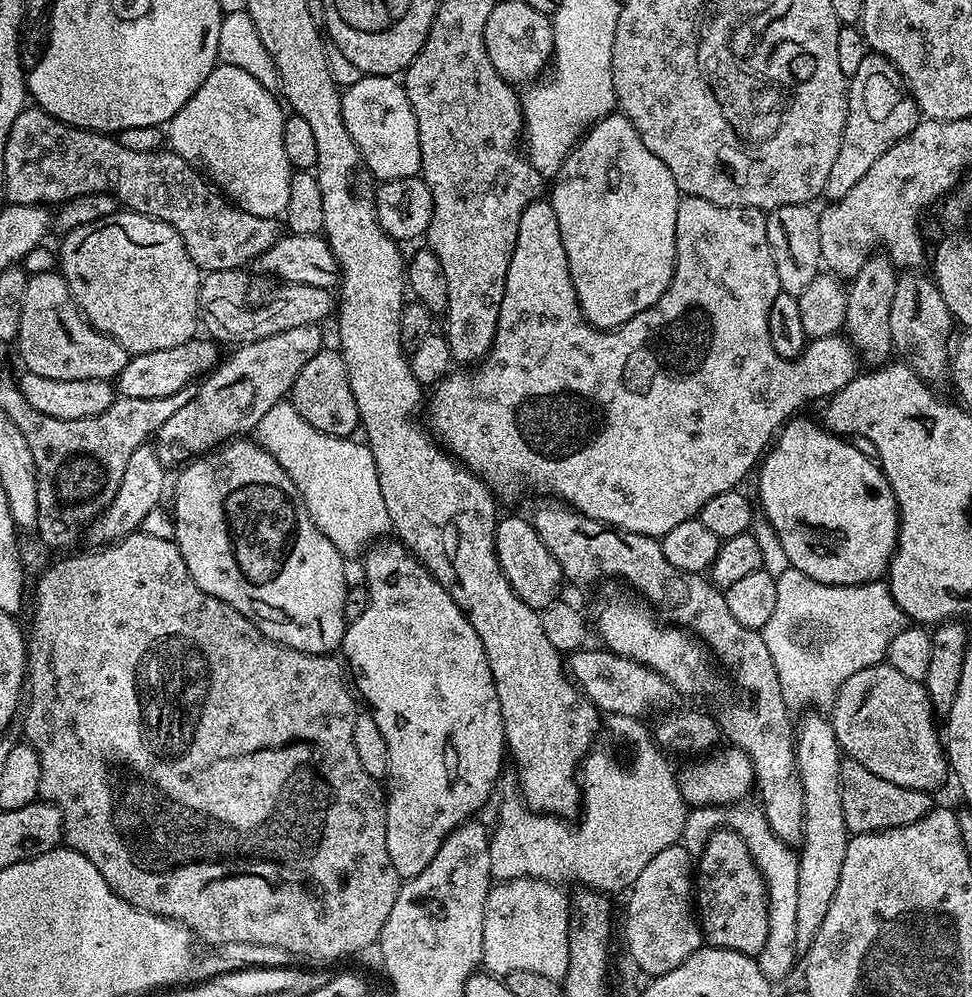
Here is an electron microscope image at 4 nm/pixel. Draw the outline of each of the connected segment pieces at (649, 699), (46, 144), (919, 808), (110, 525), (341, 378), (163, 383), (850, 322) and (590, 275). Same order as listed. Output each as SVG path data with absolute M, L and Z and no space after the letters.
M585 646L579 652L571 653L567 657L566 668L576 687L601 713L644 718L647 712L652 712L655 708L669 707L667 704L672 700L674 689L662 674L639 664L637 660L609 652L600 646L592 647Z
M35 106L25 107L24 112L18 114L18 118L14 121L14 126L10 130L10 138L6 142L6 194L8 195L8 200L13 204L59 206L65 200L78 198L78 194L102 194L103 192L113 196L129 212L141 212L144 216L153 216L155 220L161 220L171 226L182 238L182 242L186 246L192 261L200 267L201 273L204 274L217 272L218 270L243 269L245 266L248 266L244 264L250 263L251 260L259 261L265 252L272 249L282 235L281 229L276 229L277 221L275 219L262 218L258 214L250 214L246 210L239 208L237 204L233 204L231 200L225 197L223 192L213 187L197 169L185 162L177 152L171 150L157 150L154 152L126 150L126 146L122 146L119 139L113 138L111 135L103 132L87 132L85 128L75 128L69 124L63 124L62 121L54 118L49 112L43 112L41 108Z
M851 758L840 761L840 781L842 782L842 814L846 814L846 826L852 834L881 832L898 826L910 826L910 822L918 822L918 818L931 812L934 807L933 797L929 793L894 786L894 782L886 782L886 778L878 778L878 774L870 774L866 766Z
M145 442L142 446L138 446L138 450L134 450L134 454L130 454L130 462L126 462L126 474L122 474L122 486L118 486L118 494L114 494L110 506L106 506L86 529L86 536L93 540L93 545L113 544L115 540L129 536L130 533L139 529L142 518L146 518L146 514L150 514L150 510L161 507L163 500L160 499L164 496L164 472L166 472L166 465L160 461L156 449L151 443Z
M325 346L320 349L306 366L302 366L302 374L294 378L294 386L290 399L294 410L314 426L314 430L322 430L322 434L331 436L351 437L352 432L361 427L358 414L358 402L354 402L354 390L350 390L348 363L344 361L343 352L335 347Z
M190 339L182 346L170 346L170 350L135 353L128 359L124 369L120 371L119 395L126 400L166 398L170 394L178 394L178 390L189 387L193 382L207 377L208 373L218 364L218 359L216 360L217 345L211 339L200 339Z
M873 254L858 270L856 276L851 277L848 289L848 305L843 331L847 339L851 340L863 363L868 366L880 366L893 355L892 335L890 334L890 302L894 298L894 286L898 275L897 265L887 254Z
M613 114L604 120L597 120L577 140L576 147L562 162L560 173L554 178L553 184L556 185L552 188L550 202L554 206L554 214L558 214L558 230L562 234L562 246L566 246L566 262L570 266L574 290L578 294L585 319L596 328L605 330L620 328L626 322L630 322L630 318L642 314L642 310L654 306L654 302L658 302L658 298L662 298L662 294L672 281L672 275L676 269L678 206L682 199L680 187L674 182L674 174L670 174L670 170L666 170L666 162L662 162L662 158L658 158L655 154L650 154L650 150L646 150L642 138L638 138L638 130L634 130L632 123L623 114Z

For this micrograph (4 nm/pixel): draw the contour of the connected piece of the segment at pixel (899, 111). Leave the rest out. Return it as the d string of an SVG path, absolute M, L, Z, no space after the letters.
M869 54L862 58L862 66L858 66L858 74L850 77L848 86L848 113L846 126L842 134L842 146L838 146L838 158L834 158L834 166L830 169L830 178L826 178L823 195L829 201L840 200L850 189L866 175L866 170L890 150L918 123L916 100L908 91L908 83L902 74L884 56Z

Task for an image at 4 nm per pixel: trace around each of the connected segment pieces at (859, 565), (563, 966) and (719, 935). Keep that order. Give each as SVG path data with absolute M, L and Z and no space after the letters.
M793 418L781 427L774 443L767 449L766 455L758 465L760 472L760 504L762 515L774 526L778 538L782 538L782 546L786 549L786 554L790 558L793 568L797 568L810 578L816 579L820 583L833 584L834 586L854 586L855 584L870 583L872 581L883 581L885 579L888 563L892 560L892 555L896 549L896 535L900 529L900 511L894 498L894 490L890 482L884 477L884 471L880 469L879 463L871 455L868 456L860 448L855 448L855 443L849 442L845 437L836 435L835 432L828 431L827 428L816 424L812 420L800 420Z
M529 876L501 880L493 883L484 903L484 929L482 930L482 964L493 976L506 977L514 970L534 970L534 974L546 974L546 978L563 981L570 962L568 926L570 900L564 896L563 887L550 880L535 880Z
M721 826L710 834L695 861L694 908L698 913L702 940L707 947L734 950L755 958L759 956L762 946L766 946L766 934L770 934L768 888L764 885L764 876L748 853L746 842L742 842L737 832L727 826Z

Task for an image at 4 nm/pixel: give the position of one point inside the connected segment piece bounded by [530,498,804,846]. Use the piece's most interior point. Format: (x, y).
(760, 723)

